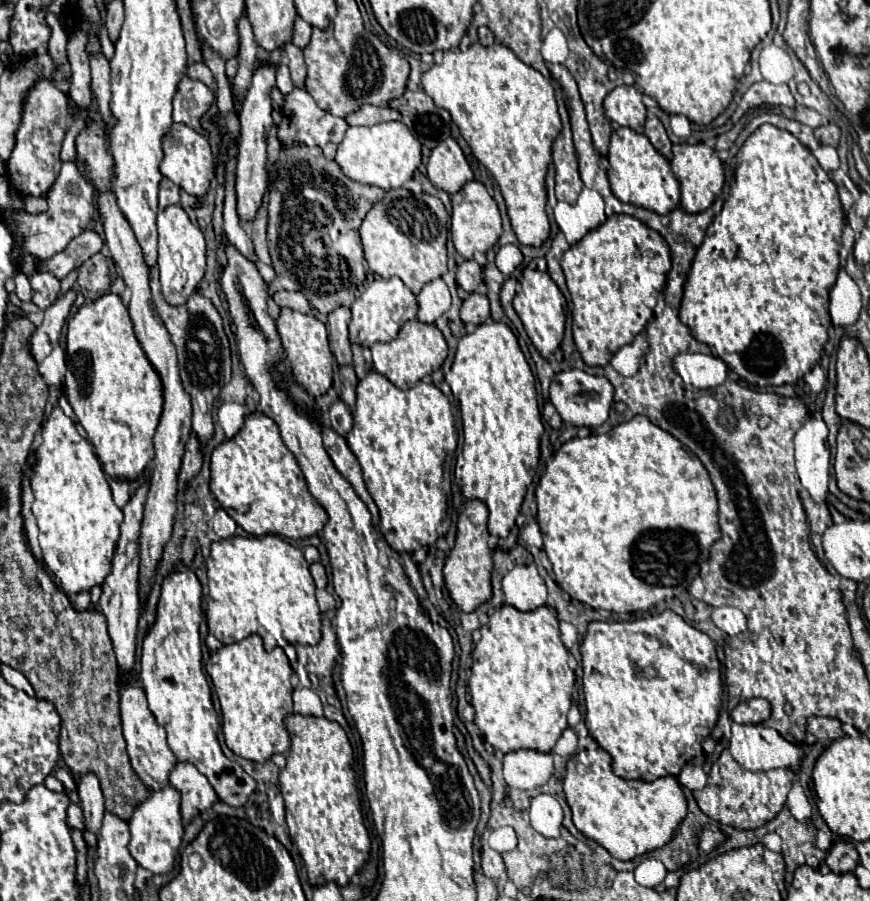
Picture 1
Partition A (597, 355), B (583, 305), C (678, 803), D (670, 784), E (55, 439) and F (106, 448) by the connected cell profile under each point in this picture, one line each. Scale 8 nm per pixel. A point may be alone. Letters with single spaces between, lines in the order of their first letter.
A B
C D
E
F

